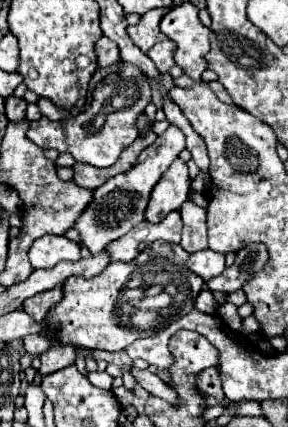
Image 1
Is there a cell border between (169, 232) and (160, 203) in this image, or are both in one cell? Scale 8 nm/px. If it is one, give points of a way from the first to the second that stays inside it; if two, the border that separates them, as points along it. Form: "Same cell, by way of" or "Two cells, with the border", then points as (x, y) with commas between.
Two cells, with the border (147, 225), (151, 225), (152, 223), (158, 224), (159, 222), (162, 222), (171, 212), (178, 211)

